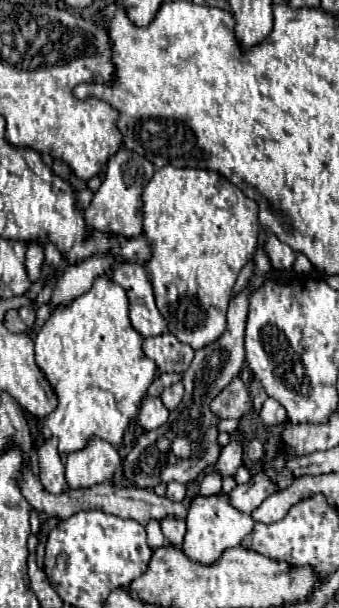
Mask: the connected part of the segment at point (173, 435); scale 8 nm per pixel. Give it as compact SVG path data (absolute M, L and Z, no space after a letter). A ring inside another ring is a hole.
M247 283L243 291L231 297L225 333L215 343L195 351L195 359L183 375L183 387L185 387L183 401L177 405L177 409L169 413L169 419L157 431L139 435L133 449L125 457L123 473L131 485L153 489L159 483L169 483L169 481L191 483L205 471L205 467L215 465L221 453L221 445L217 441L219 435L217 425L221 419L211 411L211 401L239 375L245 363L243 339L245 339L245 315L249 305L249 291L251 291L249 287L251 285Z

